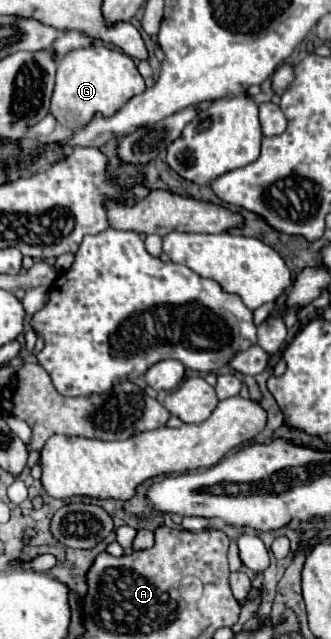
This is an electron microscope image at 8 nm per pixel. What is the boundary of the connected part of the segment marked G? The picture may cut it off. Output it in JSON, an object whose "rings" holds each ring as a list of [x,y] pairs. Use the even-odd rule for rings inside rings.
{"rings":[[[89,46],[73,50],[63,58],[57,58],[57,78],[51,98],[51,114],[59,124],[67,128],[85,126],[95,112],[113,116],[129,98],[141,94],[145,82],[137,72],[137,66],[131,56],[117,48],[107,46]]]}

